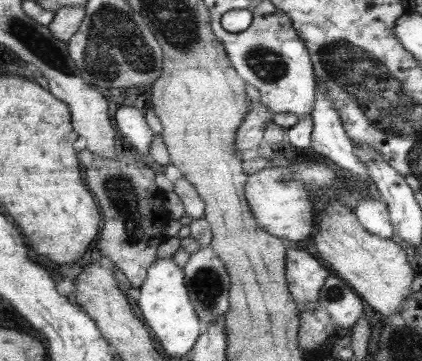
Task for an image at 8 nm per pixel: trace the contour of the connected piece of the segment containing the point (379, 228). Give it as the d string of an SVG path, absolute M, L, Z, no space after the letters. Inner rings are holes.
M368 196L361 198L357 208L354 208L354 212L362 226L372 234L378 234L379 237L397 241L397 230L390 221L389 207L381 198L379 200Z

